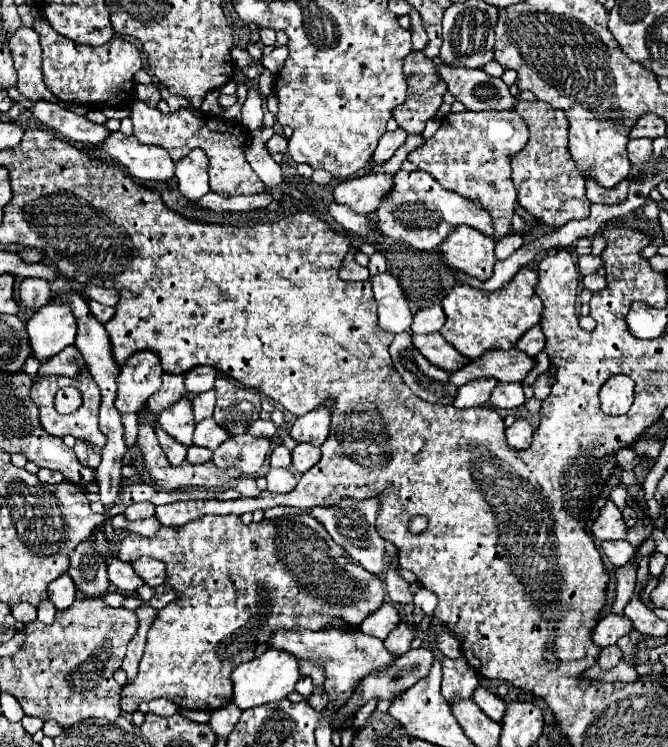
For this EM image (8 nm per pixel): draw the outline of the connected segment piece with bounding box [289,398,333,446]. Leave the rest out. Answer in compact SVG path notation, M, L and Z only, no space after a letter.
M327 398L319 408L299 416L291 426L291 438L295 442L309 442L313 446L321 446L329 434L329 420L331 420L331 406L333 400Z

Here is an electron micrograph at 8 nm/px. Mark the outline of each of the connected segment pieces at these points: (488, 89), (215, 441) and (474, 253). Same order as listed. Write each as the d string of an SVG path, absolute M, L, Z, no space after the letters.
M435 62L439 78L447 84L447 92L455 96L467 110L511 110L517 98L509 92L509 86L495 76L489 76L481 68L457 68L443 62Z
M209 418L209 420L201 420L201 422L195 426L193 444L195 444L195 446L203 446L203 448L209 448L209 450L215 450L215 448L217 448L219 444L223 444L227 438L229 438L227 432L223 432L223 428L219 428L213 418Z
M461 226L457 228L439 250L445 256L447 266L467 272L479 280L489 280L493 276L495 258L495 240L487 238L475 228Z

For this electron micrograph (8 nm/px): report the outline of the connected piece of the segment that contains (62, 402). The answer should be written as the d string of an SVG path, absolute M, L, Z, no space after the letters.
M61 388L55 396L54 406L60 414L69 414L82 404L82 395L77 388Z

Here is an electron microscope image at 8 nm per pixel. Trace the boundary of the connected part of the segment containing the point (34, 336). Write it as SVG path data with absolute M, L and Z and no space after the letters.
M47 304L39 308L27 322L31 356L45 362L75 342L77 322L67 306Z

